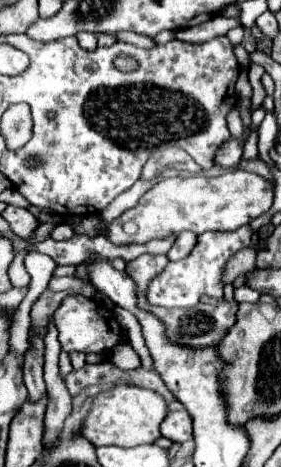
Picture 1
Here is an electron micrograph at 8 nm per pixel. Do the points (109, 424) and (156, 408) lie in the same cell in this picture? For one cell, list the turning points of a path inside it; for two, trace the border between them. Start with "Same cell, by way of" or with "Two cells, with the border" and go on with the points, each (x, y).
Same cell, by way of (132, 422)

